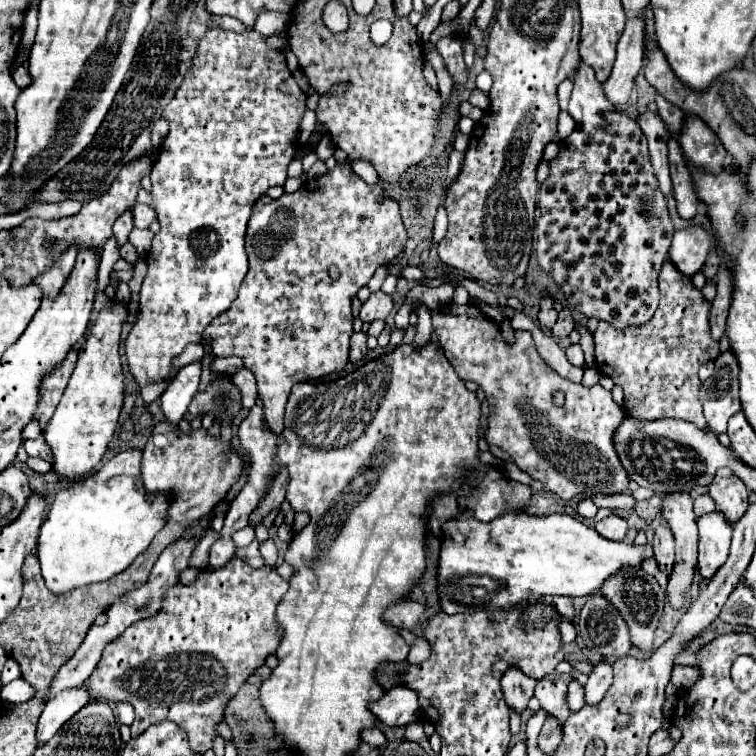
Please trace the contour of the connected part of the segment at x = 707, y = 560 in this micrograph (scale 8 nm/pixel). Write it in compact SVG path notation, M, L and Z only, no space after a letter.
M710 512L698 518L698 574L710 580L714 572L728 560L732 526L720 512Z

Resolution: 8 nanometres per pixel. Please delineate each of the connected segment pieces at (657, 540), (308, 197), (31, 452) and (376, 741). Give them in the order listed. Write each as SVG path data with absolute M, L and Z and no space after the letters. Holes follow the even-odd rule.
M660 524L654 530L652 546L654 546L654 558L658 562L658 568L666 576L670 576L670 572L674 568L674 536L666 524Z
M348 162L336 164L324 176L312 178L310 182L304 182L294 194L282 194L282 198L278 198L278 200L272 200L272 198L268 198L264 194L262 198L256 200L256 204L252 208L250 222L248 222L248 230L246 230L246 254L248 254L248 262L250 262L248 274L246 274L246 278L242 282L242 288L240 288L238 298L234 300L232 308L226 310L222 316L218 316L218 320L210 322L210 328L206 328L206 332L204 332L204 340L212 342L214 356L220 356L220 358L238 356L238 358L242 358L244 368L248 368L256 376L258 396L262 398L262 404L264 404L266 422L268 422L268 426L270 426L270 430L274 434L282 434L282 430L284 430L284 408L286 408L286 402L288 402L288 396L290 396L290 388L296 382L318 380L318 378L330 376L334 372L340 372L346 366L346 362L348 362L348 340L350 340L350 336L354 332L352 330L352 310L350 310L352 298L356 296L356 292L362 286L368 284L368 280L372 278L372 274L376 272L378 266L388 264L392 258L396 258L404 250L404 244L406 244L406 228L404 228L402 220L400 220L398 202L386 194L382 184L372 184L372 186L366 184L356 172L352 172ZM330 266L336 266L340 270L338 280L330 278L330 274L328 274Z
M38 436L36 440L26 440L22 446L26 448L28 456L38 456L50 462L50 446L46 446L46 440L42 440L42 436Z
M364 728L362 730L362 742L370 744L370 746L384 746L386 736L378 728Z

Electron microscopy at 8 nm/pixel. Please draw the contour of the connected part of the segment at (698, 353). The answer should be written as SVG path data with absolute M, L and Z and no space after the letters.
M664 262L658 282L662 294L660 304L644 326L618 330L608 322L598 324L594 332L596 366L600 374L610 376L614 384L624 388L624 410L630 416L640 420L680 418L704 430L706 420L696 396L700 390L698 368L708 360L716 360L720 352L718 342L710 336L710 302L670 262Z

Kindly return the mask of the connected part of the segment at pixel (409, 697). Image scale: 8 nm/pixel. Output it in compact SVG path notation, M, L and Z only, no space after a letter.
M394 686L378 700L370 702L370 712L386 726L406 726L418 718L418 696L410 688Z

